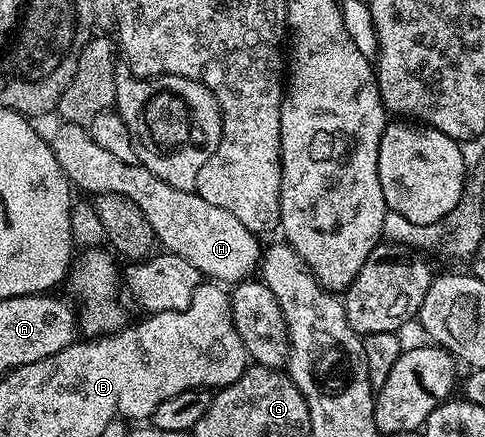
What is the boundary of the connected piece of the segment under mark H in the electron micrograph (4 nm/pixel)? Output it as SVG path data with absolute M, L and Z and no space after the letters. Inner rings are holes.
M63 123L60 128L55 136L50 136L49 142L57 157L57 163L67 174L72 188L79 190L80 187L81 190L88 191L88 196L91 197L105 193L129 197L129 201L133 201L133 205L137 205L137 209L141 209L141 213L145 213L149 225L153 225L156 240L162 246L164 243L167 246L164 248L170 254L185 257L185 261L189 261L189 265L193 265L193 269L197 269L200 276L225 285L234 285L250 278L258 270L263 252L263 247L259 245L258 241L260 238L253 231L244 227L233 213L209 204L209 201L205 201L205 197L195 194L194 191L182 191L173 189L173 185L165 185L165 181L161 181L161 177L149 173L149 169L145 169L137 161L134 163L117 161L117 157L113 157L113 153L101 149L101 145L97 145L97 141L93 141L90 130L86 126L78 123Z

